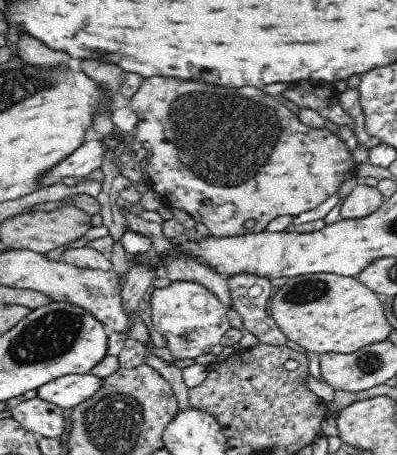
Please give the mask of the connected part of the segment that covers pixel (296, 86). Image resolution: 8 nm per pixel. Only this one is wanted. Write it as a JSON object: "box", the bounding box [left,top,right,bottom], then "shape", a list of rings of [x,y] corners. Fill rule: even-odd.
{"box":[279,79,355,132],"shape":[[[313,79],[313,81],[292,81],[285,83],[285,89],[279,97],[290,101],[300,109],[312,109],[325,121],[335,123],[337,127],[347,127],[354,132],[355,119],[342,108],[341,93],[333,82]]]}

